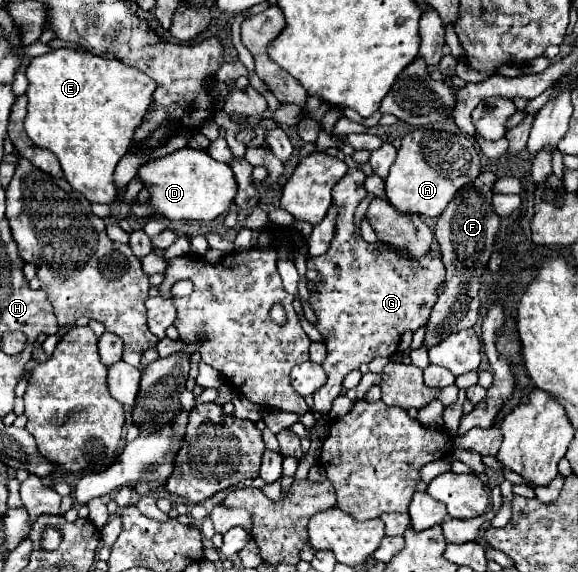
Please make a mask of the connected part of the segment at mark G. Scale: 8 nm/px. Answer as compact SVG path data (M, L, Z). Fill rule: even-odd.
M349 169L349 173L335 185L333 189L333 205L337 207L335 237L325 255L307 259L307 267L319 273L319 279L313 281L315 291L309 295L309 305L317 317L315 327L319 329L323 343L327 347L327 357L323 361L327 383L313 393L315 403L311 407L311 411L319 415L329 413L333 399L341 393L341 381L349 371L359 369L359 365L363 363L371 363L375 357L391 357L393 353L397 353L399 341L405 331L415 333L419 327L427 323L429 313L437 301L437 289L445 281L445 265L439 253L429 251L423 257L415 259L395 249L393 245L383 245L383 241L367 243L363 237L355 235L355 209L361 203L361 199L367 195L363 181L365 181L365 173L361 169Z

